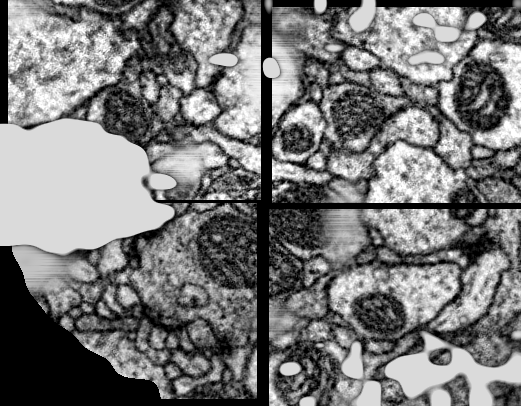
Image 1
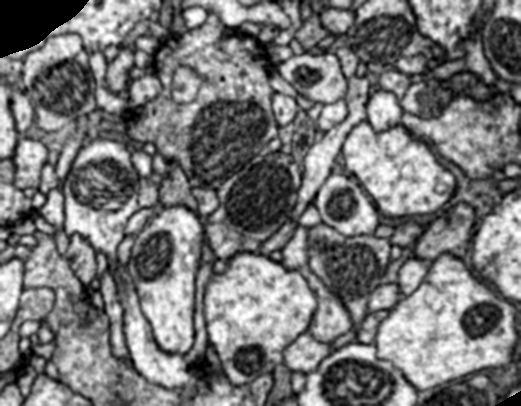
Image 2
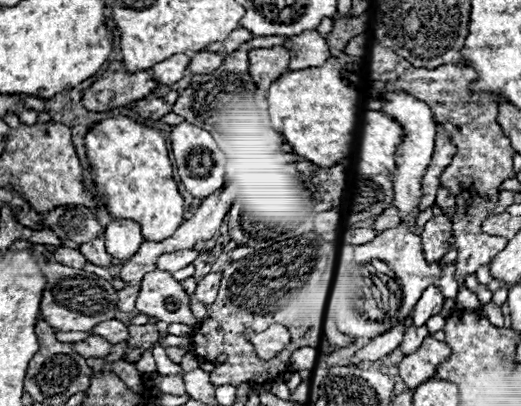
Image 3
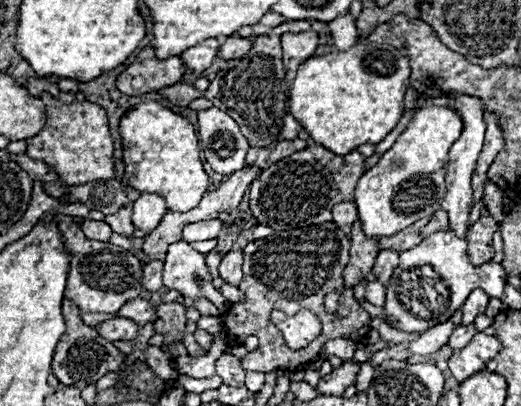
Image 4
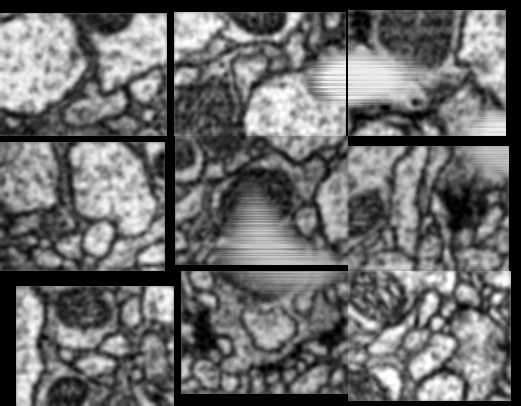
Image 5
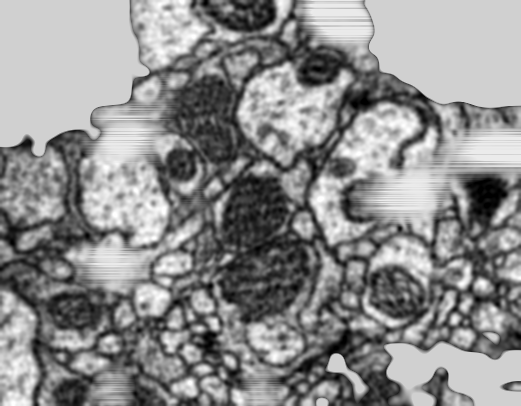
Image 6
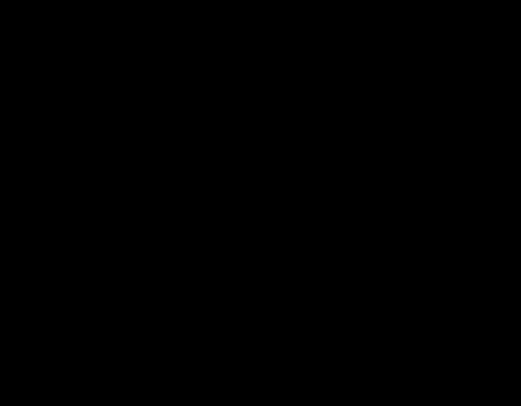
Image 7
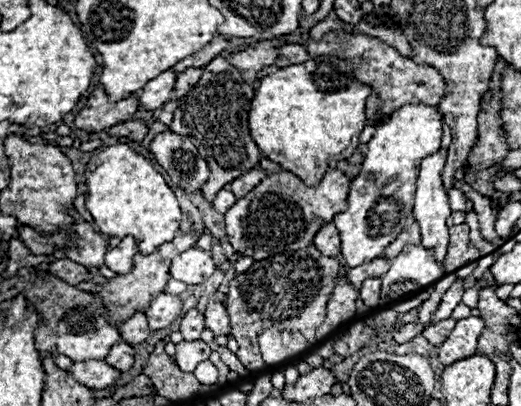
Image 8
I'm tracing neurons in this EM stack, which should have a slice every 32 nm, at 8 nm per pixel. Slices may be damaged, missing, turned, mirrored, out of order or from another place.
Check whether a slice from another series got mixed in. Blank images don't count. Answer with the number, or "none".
none

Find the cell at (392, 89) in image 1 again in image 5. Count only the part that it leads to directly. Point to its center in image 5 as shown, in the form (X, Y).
(185, 76)

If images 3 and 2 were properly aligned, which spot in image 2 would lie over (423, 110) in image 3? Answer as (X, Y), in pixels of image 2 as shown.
(151, 377)

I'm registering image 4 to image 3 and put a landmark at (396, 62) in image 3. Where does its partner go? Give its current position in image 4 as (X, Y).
(456, 60)

